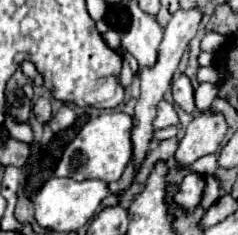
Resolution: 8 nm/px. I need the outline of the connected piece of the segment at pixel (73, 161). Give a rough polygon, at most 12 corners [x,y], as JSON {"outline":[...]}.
{"outline":[[108,111],[66,145],[54,175],[116,181],[132,117]]}

